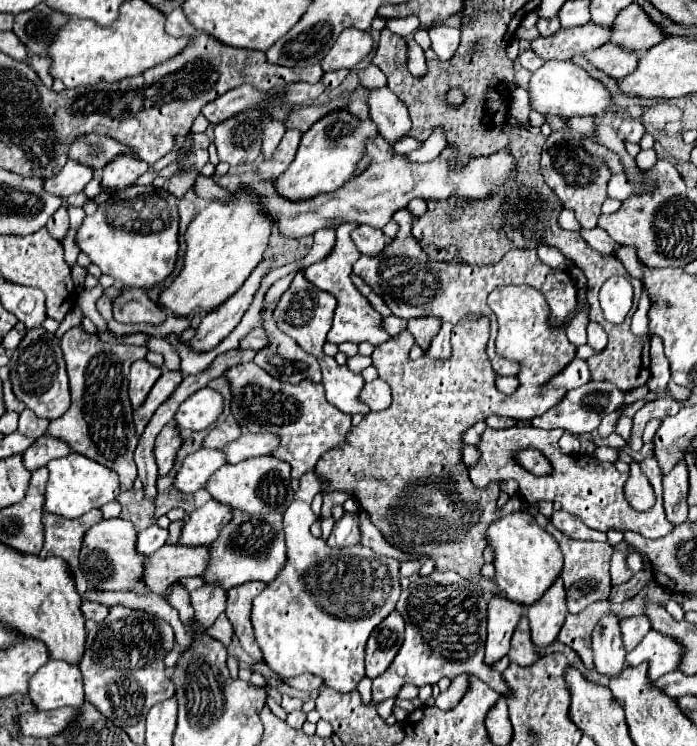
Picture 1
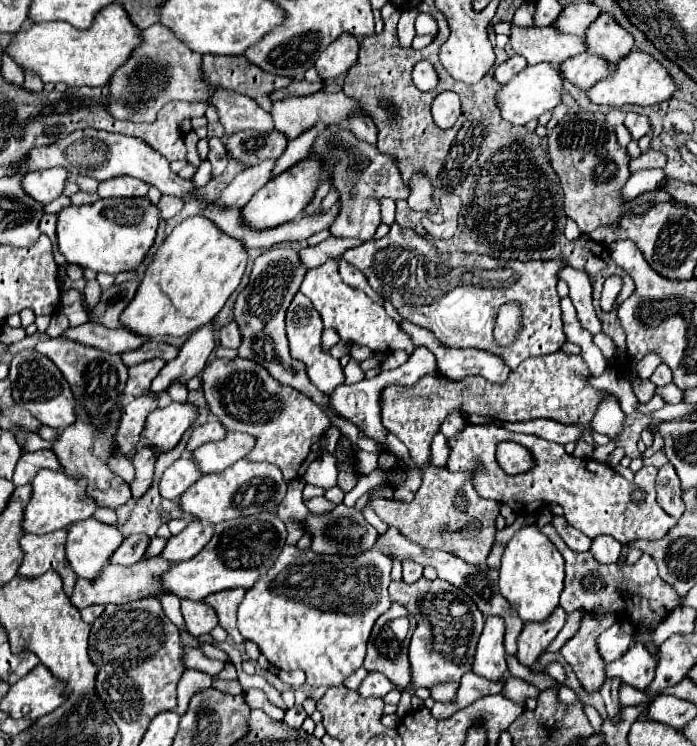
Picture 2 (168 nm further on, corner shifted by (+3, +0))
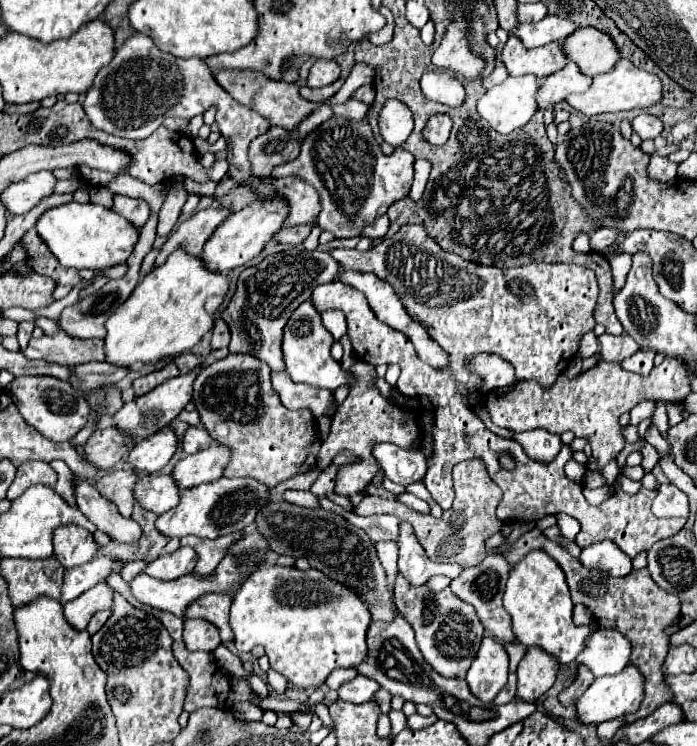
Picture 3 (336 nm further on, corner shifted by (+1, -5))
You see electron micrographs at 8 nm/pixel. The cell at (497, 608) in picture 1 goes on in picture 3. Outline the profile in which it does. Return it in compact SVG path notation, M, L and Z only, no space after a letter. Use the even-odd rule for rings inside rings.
M484 638L476 660L472 662L466 682L470 692L482 702L492 702L508 678L508 654L494 638Z

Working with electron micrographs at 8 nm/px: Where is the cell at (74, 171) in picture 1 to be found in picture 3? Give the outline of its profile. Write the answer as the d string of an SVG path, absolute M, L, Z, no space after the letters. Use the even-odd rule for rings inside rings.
M36 172L16 184L10 184L2 192L2 204L10 214L26 214L40 198L52 194L56 178L52 172Z

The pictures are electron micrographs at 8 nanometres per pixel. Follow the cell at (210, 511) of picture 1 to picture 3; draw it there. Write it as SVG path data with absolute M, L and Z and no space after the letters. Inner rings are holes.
M182 546L178 548L174 554L166 554L160 556L158 560L154 560L150 566L146 566L146 574L156 578L156 580L178 580L186 574L190 574L194 570L194 562L196 562L196 554L192 548Z

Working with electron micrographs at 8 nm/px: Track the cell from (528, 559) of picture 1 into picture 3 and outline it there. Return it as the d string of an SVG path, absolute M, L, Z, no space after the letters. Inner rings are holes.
M530 552L520 564L510 572L506 592L504 592L504 608L512 618L512 632L518 642L524 646L540 646L544 652L552 654L560 664L572 662L582 650L582 642L586 642L586 634L590 634L590 626L576 626L572 622L572 600L562 574L562 568L546 554L546 552Z

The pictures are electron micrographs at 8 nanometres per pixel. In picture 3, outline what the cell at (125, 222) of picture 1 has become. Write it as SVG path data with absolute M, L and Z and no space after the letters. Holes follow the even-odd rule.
M68 202L56 208L46 210L36 222L38 236L66 268L110 268L120 262L126 262L138 242L138 230L118 212L92 202L78 204Z

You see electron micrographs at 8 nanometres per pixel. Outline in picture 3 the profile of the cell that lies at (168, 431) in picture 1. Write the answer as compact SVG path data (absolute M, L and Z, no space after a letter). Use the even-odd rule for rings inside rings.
M118 470L118 472L108 472L102 478L96 480L96 490L110 502L116 504L118 512L124 518L130 518L132 508L134 508L134 496L132 488L138 480L138 474L130 474L130 470Z

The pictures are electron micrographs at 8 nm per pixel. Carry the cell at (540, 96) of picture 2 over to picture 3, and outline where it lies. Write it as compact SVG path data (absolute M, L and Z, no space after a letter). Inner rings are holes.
M508 76L502 84L492 86L478 100L476 110L496 132L510 134L524 126L536 112L536 76Z

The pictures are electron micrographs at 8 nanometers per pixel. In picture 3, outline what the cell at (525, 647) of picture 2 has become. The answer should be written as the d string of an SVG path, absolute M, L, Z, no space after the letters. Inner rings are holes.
M528 648L522 662L518 664L518 688L516 698L524 702L536 702L542 694L546 694L556 682L558 662L550 658L550 654L542 654L542 650Z

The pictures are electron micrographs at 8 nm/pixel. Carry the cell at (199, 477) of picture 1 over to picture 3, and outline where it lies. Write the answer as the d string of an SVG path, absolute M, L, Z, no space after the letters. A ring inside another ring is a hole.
M164 474L142 476L134 486L134 500L140 508L154 514L164 514L178 504L180 490L174 486L174 480Z

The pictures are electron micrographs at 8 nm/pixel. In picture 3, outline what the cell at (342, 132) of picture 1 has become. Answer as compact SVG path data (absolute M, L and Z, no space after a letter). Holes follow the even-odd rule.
M280 198L252 202L246 208L242 208L240 212L228 214L226 220L214 230L214 234L204 244L204 250L200 254L204 266L212 272L224 274L224 272L230 272L230 270L246 264L248 260L252 260L254 256L258 256L262 252L264 244L272 238L272 234L282 228L286 216L288 216L288 204Z

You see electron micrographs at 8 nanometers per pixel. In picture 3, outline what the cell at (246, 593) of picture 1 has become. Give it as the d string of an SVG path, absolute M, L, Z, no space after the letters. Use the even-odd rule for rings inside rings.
M204 594L188 604L184 610L184 618L202 618L212 622L220 630L222 642L232 640L232 630L228 624L228 610L232 598L228 594Z

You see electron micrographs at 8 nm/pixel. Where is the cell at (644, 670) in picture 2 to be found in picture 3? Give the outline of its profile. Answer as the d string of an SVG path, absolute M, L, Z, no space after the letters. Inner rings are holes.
M626 666L620 674L596 678L590 684L590 688L576 702L576 720L578 724L602 724L638 710L638 702L642 702L642 678L638 678L638 670L634 670L634 666Z

